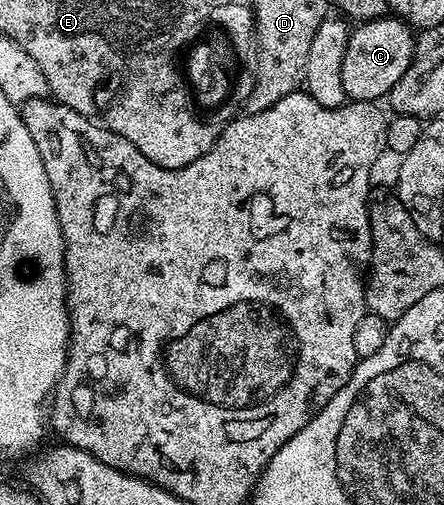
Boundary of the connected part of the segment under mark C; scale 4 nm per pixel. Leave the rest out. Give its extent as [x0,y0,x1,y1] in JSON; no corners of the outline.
[342,16,413,102]

